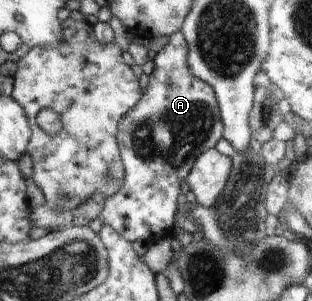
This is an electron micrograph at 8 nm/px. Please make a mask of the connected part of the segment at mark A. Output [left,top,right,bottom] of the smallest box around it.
[99,30,224,243]

